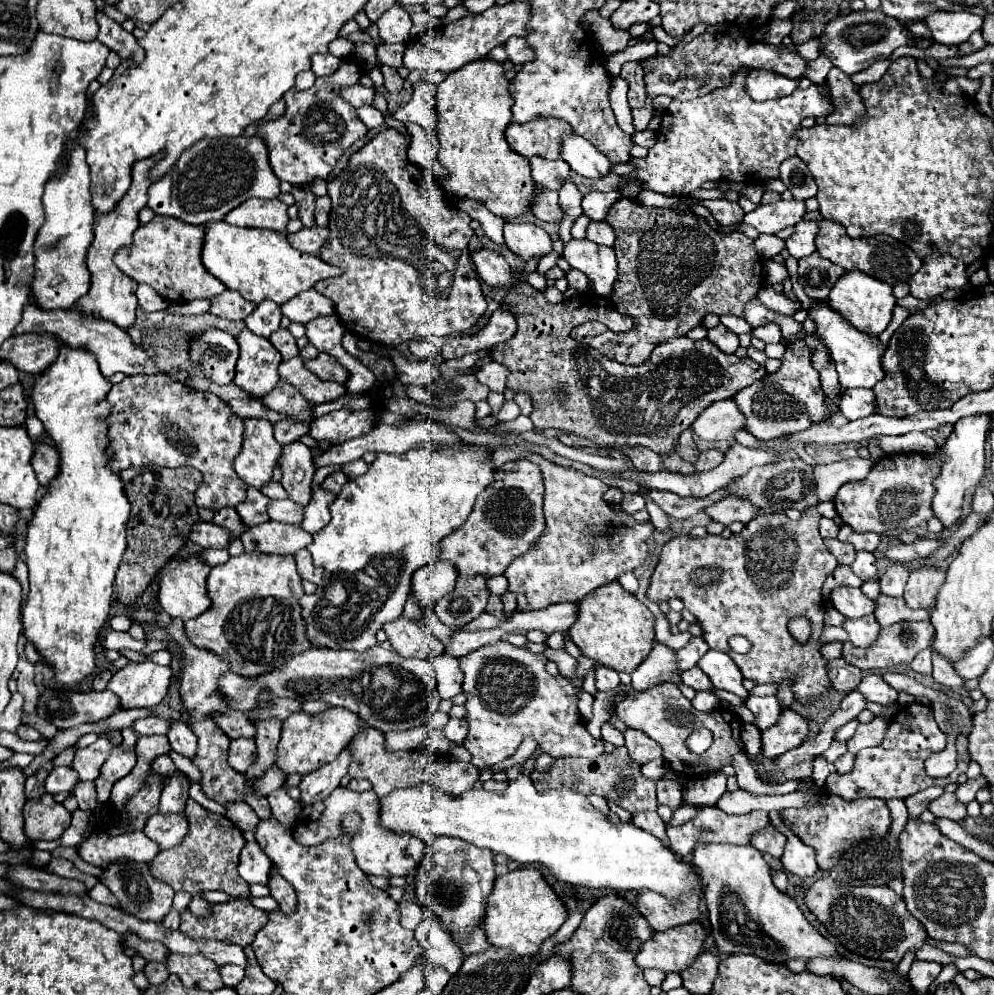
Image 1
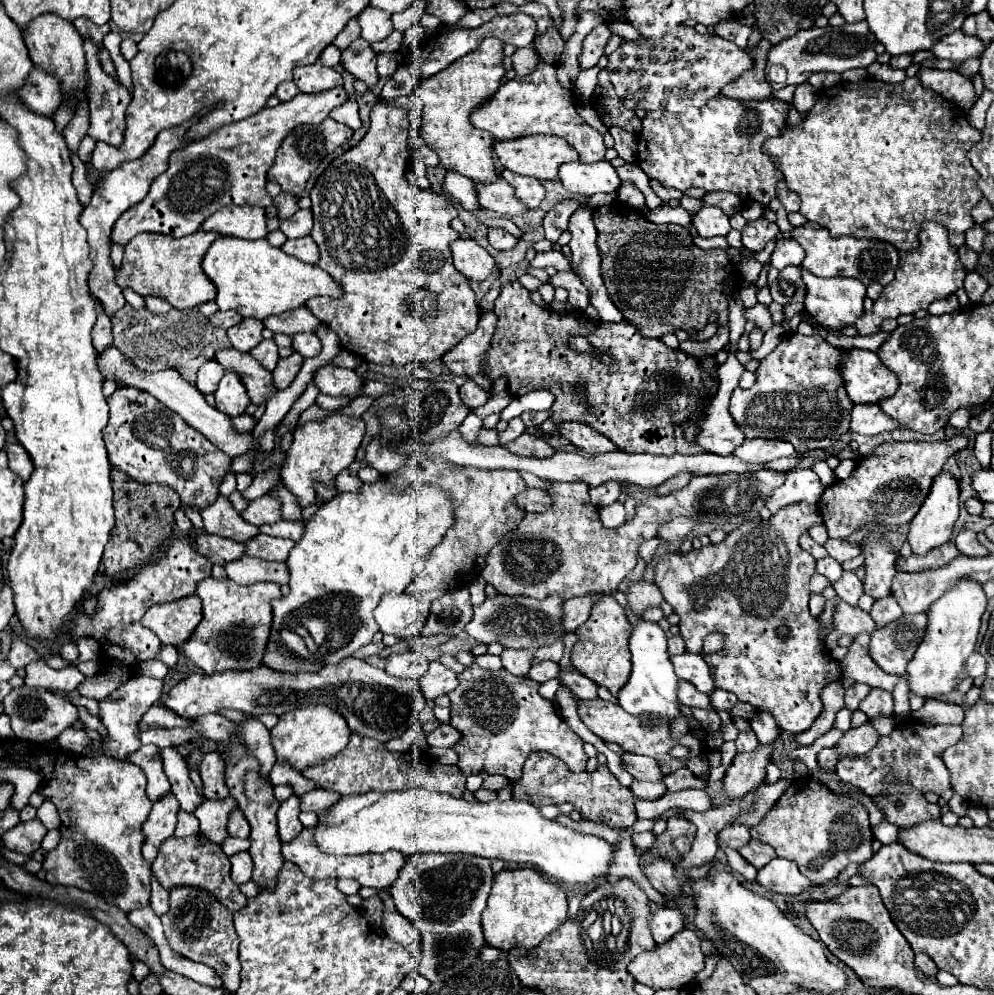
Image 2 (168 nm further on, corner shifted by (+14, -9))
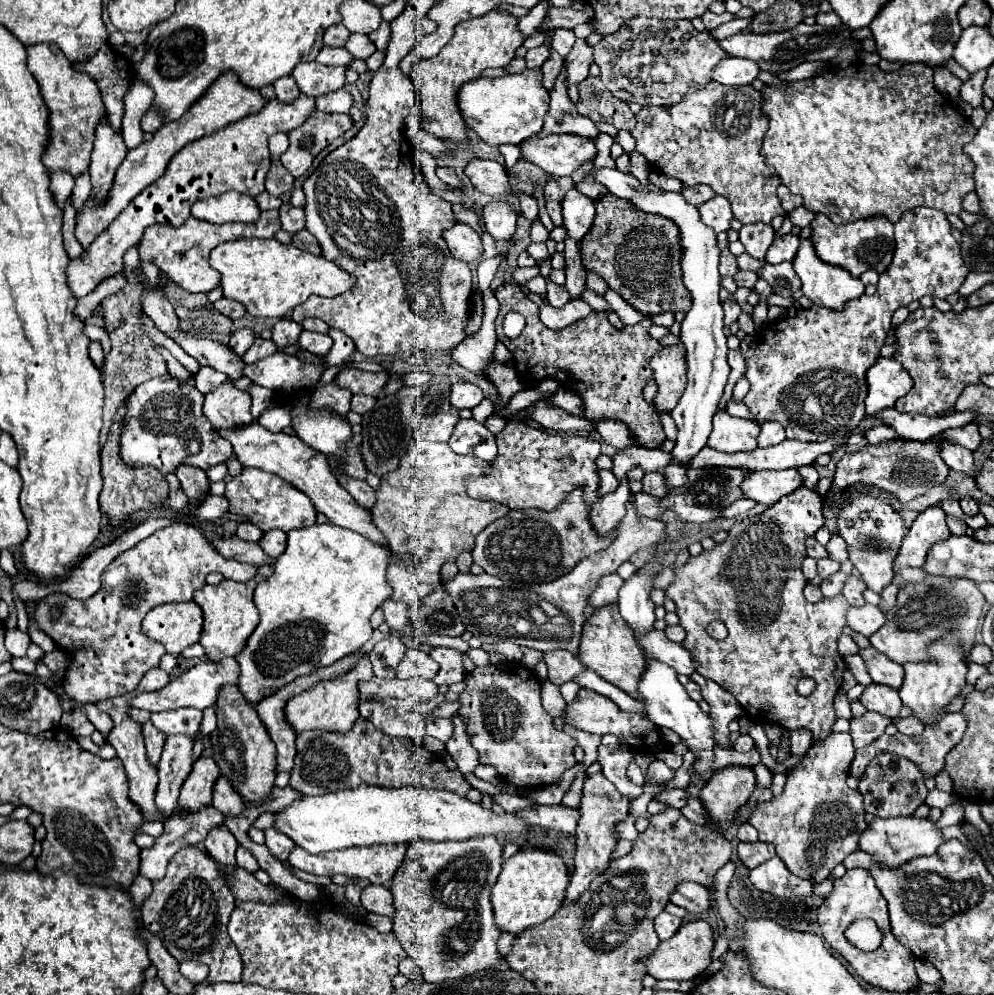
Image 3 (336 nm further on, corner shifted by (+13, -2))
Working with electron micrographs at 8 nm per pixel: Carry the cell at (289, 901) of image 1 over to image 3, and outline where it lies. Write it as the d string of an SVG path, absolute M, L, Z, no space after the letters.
M225 684L225 688L221 688L221 696L217 698L215 712L217 728L211 732L209 738L213 748L213 760L217 762L221 774L229 778L229 782L243 796L243 800L257 802L267 798L275 780L275 746L255 708L245 702L243 694L235 684Z

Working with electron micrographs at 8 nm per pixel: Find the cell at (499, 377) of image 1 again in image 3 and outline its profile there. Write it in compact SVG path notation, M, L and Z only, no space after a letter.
M459 382L451 386L449 392L449 404L453 404L453 408L463 410L463 408L475 408L479 402L483 400L483 392L479 386L469 384L469 382Z

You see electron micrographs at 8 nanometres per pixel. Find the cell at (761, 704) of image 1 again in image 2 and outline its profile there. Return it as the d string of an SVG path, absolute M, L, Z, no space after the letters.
M752 729L740 731L740 733L738 733L738 739L736 739L736 747L738 747L740 753L742 753L742 751L752 751L752 749L756 749L756 747L758 747L756 733L754 733Z

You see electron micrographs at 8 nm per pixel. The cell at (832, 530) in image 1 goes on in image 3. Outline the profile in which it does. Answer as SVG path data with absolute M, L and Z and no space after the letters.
M813 536L811 538L807 538L807 556L811 556L811 558L825 558L827 556L827 550L825 550L825 546L821 546Z

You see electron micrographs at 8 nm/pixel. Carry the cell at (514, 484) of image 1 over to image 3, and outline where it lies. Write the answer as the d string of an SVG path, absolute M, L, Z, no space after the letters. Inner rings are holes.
M413 442L409 452L401 458L399 468L381 478L377 504L371 510L373 522L385 534L395 552L419 562L417 568L403 564L387 568L387 580L393 588L391 600L419 606L421 600L439 586L439 570L443 562L455 560L461 552L471 550L475 546L475 536L509 512L503 504L473 500L467 496L465 482L473 476L485 474L487 468L489 464L481 458L455 454L447 442ZM393 520L409 520L409 524L399 526L395 536Z

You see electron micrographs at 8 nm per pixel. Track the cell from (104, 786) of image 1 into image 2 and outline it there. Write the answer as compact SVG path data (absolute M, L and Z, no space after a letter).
M77 706L79 711L79 719L87 729L99 732L102 739L108 739L108 733L98 717L91 715L83 706Z

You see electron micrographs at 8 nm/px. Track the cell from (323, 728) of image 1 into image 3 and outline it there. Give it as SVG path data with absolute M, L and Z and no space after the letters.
M361 656L347 674L335 676L329 680L321 680L313 688L307 688L305 692L293 696L285 706L287 722L295 728L295 732L303 732L303 730L347 732L359 718L359 688L357 688L357 684L361 680L371 680L371 678L373 678L373 670L371 670L369 656Z

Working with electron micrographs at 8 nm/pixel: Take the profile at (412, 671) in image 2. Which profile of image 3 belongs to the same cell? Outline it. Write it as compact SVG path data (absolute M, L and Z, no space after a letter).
M407 650L401 664L397 666L397 678L433 678L439 664L423 650Z

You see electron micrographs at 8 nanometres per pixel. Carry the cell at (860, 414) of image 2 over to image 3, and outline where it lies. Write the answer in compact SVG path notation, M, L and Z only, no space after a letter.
M895 408L881 410L875 418L883 420L883 424L895 428L901 432L901 436L909 440L929 440L931 436L937 436L949 428L959 428L977 418L973 410L965 412L947 412L945 416L925 416L925 414L901 414Z

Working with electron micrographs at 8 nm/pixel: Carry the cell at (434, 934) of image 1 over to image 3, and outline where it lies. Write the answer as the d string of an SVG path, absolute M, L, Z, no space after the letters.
M369 884L367 888L363 888L363 892L361 892L361 904L363 904L363 908L367 912L383 914L383 916L389 916L389 918L395 916L393 898L391 898L391 892L385 886Z

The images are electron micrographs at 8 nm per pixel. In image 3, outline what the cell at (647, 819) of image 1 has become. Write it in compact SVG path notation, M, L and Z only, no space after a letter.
M681 882L671 894L671 902L685 908L691 914L703 914L711 908L711 894L705 886L693 882Z

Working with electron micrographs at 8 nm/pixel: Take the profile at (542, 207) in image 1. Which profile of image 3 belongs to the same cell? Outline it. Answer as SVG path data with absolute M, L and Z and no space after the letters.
M473 158L471 162L467 162L463 172L471 180L471 184L483 194L489 194L489 196L493 196L497 200L511 194L505 166L499 164L499 162Z

